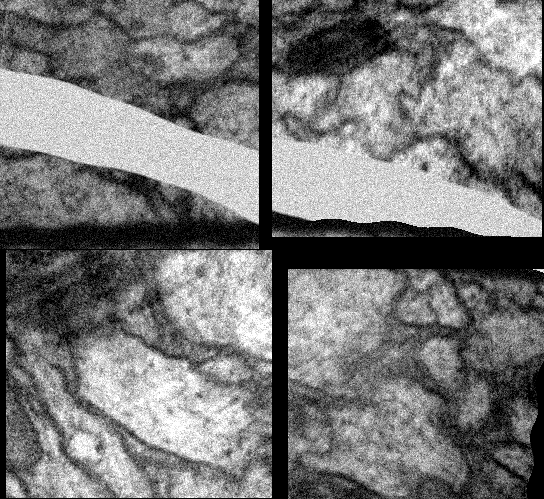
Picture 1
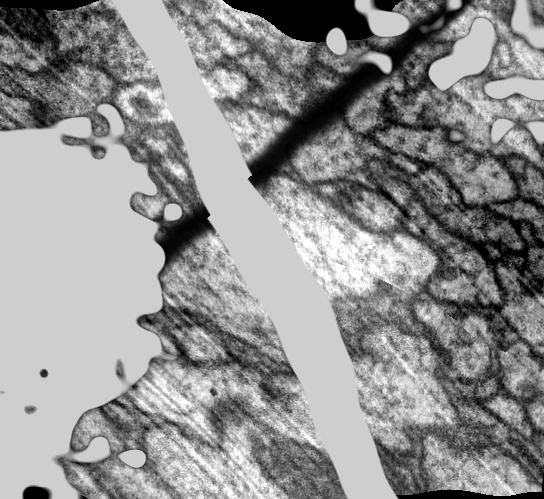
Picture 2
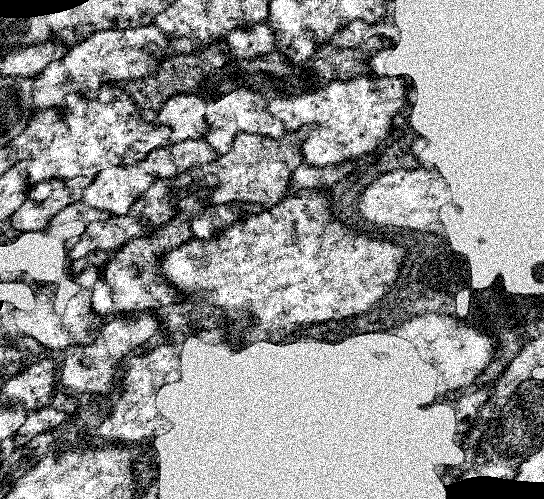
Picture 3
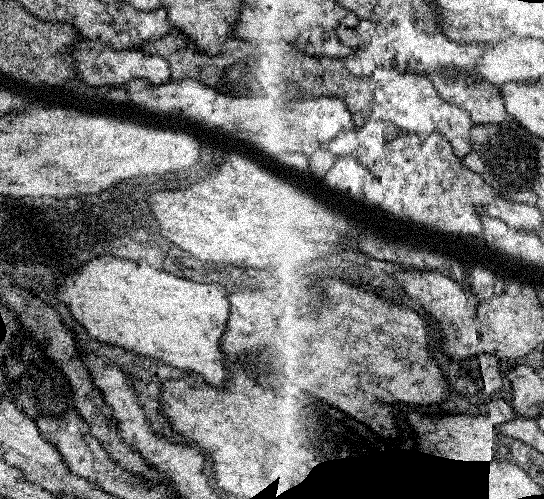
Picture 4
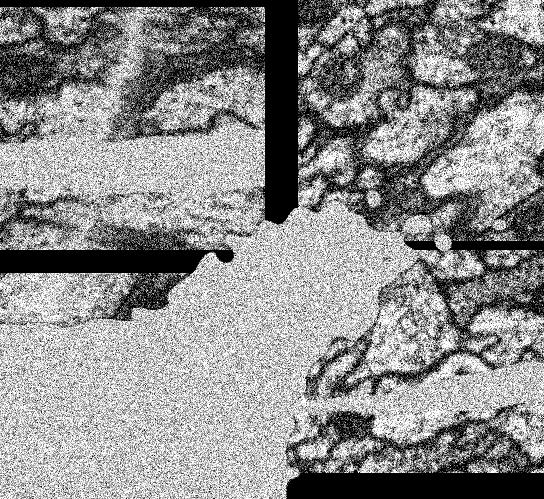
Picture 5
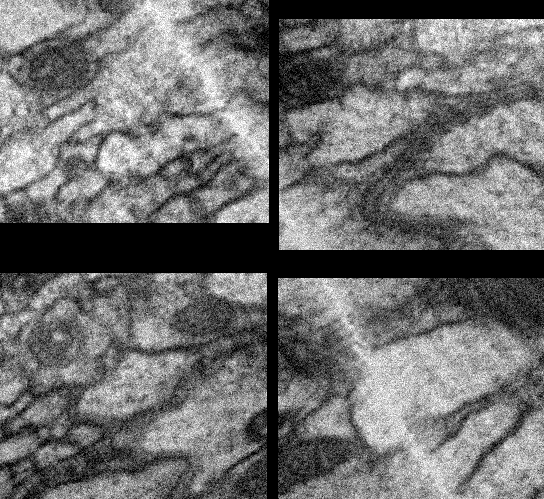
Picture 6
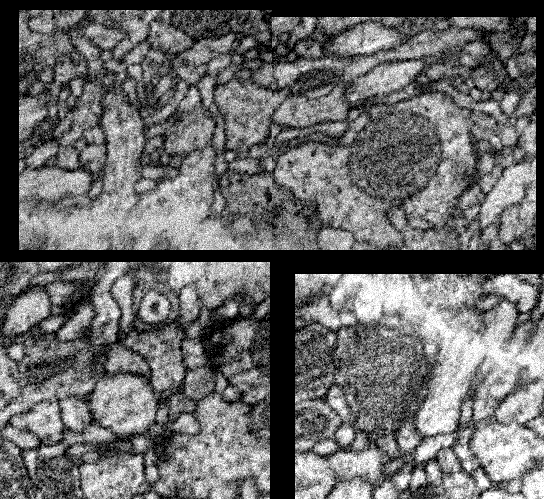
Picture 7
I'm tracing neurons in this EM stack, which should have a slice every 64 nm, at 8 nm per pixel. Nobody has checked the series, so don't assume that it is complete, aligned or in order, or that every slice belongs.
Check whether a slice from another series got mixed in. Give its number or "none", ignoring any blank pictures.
7

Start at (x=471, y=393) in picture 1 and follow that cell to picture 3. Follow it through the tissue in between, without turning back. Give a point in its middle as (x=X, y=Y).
(x=90, y=369)

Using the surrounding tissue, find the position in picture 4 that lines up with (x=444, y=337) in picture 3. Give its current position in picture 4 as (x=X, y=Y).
(x=124, y=285)

